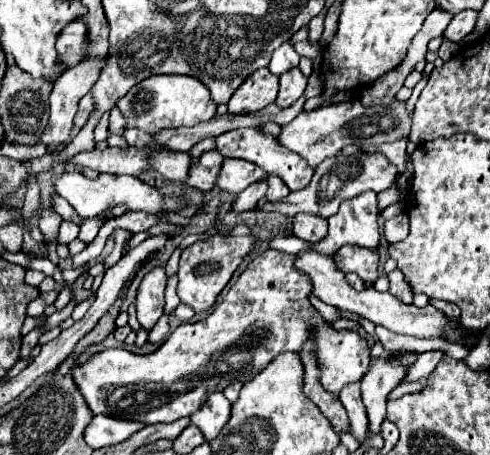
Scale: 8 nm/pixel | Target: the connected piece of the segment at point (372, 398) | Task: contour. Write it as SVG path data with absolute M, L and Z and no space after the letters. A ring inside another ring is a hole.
M378 356L372 358L370 362L370 370L366 372L366 376L362 378L362 402L368 410L368 420L370 420L370 430L372 432L380 432L380 424L386 418L388 394L400 386L404 382L404 376L408 374L408 368L404 368L404 364L396 364L396 360L392 360L392 356Z

